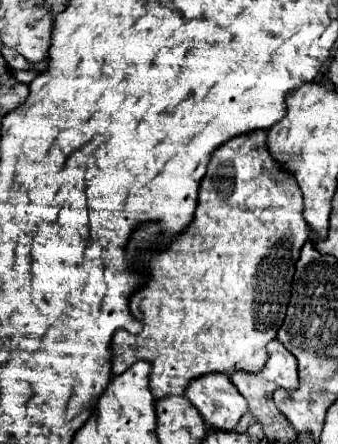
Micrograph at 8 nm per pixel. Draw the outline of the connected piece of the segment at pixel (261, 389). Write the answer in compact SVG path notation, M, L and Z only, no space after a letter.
M271 340L267 346L269 362L259 374L249 376L247 372L233 372L231 382L247 400L271 398L277 388L293 390L299 384L297 376L297 360L293 354L279 342Z

